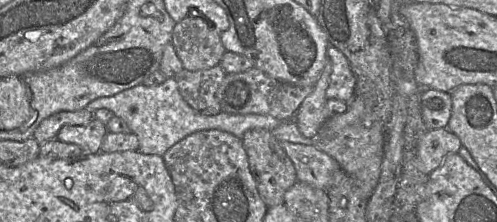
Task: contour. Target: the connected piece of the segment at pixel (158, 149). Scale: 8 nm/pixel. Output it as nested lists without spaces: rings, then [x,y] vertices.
[[[173,77],[166,78],[162,84],[157,86],[139,84],[113,96],[97,98],[91,101],[86,108],[92,113],[101,108],[109,109],[114,115],[122,118],[131,132],[136,134],[139,141],[139,152],[159,156],[163,156],[170,147],[197,131],[221,130],[242,139],[248,130],[273,130],[283,122],[265,114],[231,114],[222,111],[216,115],[201,114],[183,99]]]

